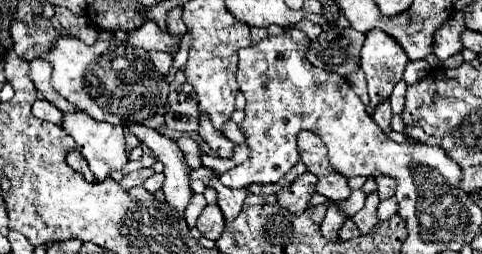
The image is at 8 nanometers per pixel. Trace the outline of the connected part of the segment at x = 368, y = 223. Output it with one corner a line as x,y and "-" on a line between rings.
369,193
369,195
367,195
367,201
365,201
365,207
351,217
353,223
359,227
361,235
371,233
373,227
377,225
377,221
379,221
379,219
377,219
377,205
379,205
379,201
381,201
381,199
377,197
377,193

